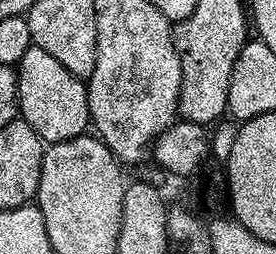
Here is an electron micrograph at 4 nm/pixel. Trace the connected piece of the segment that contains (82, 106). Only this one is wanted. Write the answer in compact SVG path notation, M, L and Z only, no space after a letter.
M31 45L17 65L19 75L19 114L44 143L80 137L91 121L87 82L73 76L49 52Z

